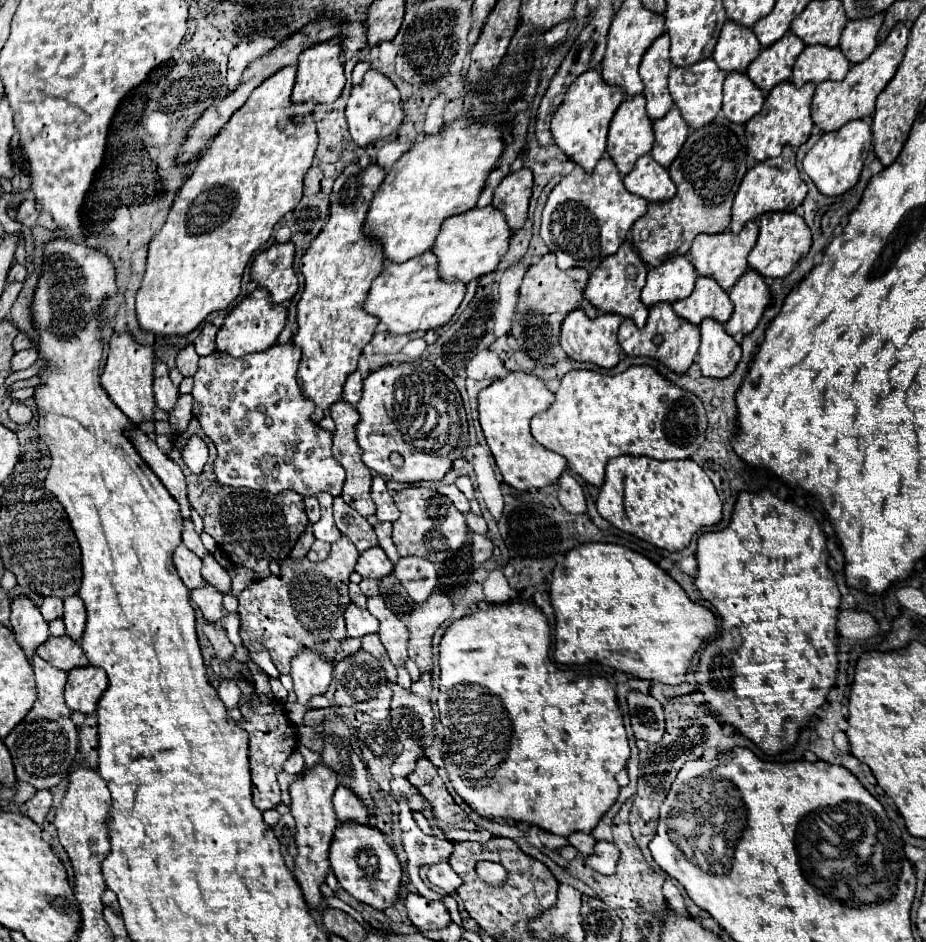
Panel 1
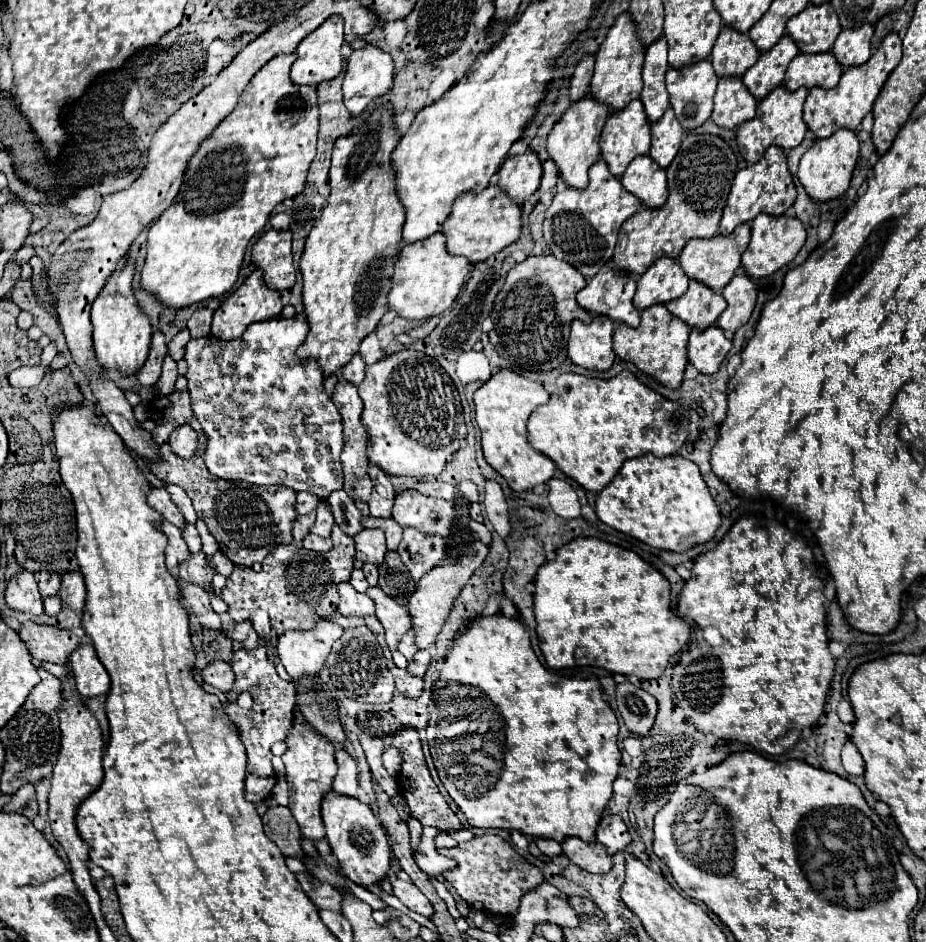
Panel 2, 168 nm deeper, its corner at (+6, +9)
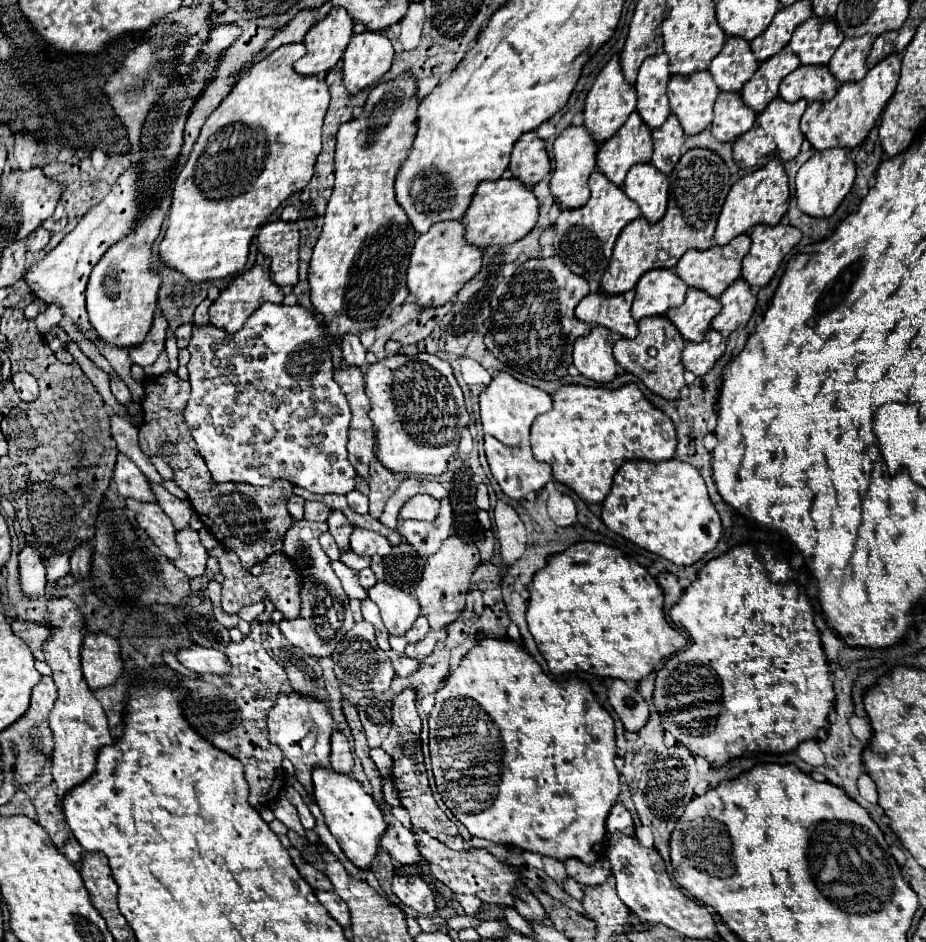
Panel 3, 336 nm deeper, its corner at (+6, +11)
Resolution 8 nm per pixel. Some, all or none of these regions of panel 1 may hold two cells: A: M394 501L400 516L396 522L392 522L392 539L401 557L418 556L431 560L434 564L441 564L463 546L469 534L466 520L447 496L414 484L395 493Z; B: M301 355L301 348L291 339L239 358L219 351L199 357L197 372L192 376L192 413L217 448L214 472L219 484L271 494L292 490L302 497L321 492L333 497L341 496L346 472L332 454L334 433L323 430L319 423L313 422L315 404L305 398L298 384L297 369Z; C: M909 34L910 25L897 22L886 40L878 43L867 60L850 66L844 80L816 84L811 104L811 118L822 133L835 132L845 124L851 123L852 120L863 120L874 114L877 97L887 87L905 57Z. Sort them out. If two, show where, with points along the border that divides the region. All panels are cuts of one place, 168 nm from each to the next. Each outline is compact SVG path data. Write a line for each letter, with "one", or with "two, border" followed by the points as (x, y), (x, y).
A: one
B: one
C: one

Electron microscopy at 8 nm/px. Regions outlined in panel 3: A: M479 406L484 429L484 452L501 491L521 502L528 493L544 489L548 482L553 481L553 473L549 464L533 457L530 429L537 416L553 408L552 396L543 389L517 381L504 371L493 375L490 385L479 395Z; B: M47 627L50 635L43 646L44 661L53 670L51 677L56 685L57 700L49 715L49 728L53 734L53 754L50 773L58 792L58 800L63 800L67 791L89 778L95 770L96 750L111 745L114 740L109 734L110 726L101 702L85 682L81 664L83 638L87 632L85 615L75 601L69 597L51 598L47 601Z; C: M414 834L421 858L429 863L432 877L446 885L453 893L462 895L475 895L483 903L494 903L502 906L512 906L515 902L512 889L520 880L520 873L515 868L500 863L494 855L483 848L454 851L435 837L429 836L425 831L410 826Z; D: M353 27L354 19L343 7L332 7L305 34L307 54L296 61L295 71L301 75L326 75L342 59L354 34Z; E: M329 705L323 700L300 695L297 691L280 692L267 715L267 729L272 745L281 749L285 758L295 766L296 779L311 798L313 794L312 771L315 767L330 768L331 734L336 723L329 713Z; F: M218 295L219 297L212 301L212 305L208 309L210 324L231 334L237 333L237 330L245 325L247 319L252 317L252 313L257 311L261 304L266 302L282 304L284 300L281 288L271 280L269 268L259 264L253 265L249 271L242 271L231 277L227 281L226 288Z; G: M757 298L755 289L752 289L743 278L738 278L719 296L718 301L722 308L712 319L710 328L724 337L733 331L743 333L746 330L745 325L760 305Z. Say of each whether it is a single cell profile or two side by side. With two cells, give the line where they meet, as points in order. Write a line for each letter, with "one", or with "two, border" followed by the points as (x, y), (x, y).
A: one
B: one
C: one
D: one
E: one
F: one
G: one

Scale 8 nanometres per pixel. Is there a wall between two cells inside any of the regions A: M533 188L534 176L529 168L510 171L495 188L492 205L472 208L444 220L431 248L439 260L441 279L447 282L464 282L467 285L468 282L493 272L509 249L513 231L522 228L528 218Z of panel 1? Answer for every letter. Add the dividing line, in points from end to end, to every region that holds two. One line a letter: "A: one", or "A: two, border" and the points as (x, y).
A: two, border (491, 205), (494, 205), (504, 215), (506, 223), (512, 231)

